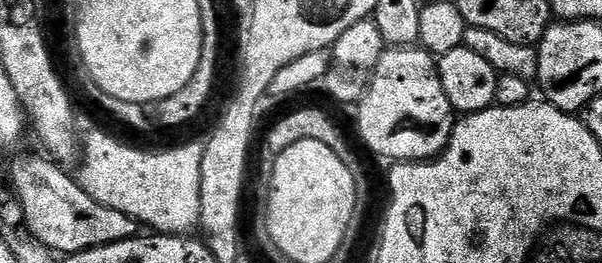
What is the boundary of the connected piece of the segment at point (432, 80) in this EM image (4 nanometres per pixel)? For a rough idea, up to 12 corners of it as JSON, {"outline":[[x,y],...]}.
{"outline":[[387,47],[356,111],[389,162],[437,158],[456,113],[435,57]]}

